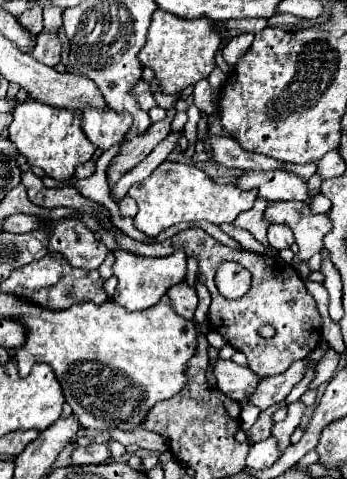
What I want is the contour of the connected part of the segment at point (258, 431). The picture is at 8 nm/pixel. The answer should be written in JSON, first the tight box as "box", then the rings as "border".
{"box":[248,400,286,442],"border":[[[282,400],[282,402],[274,404],[272,408],[266,408],[266,410],[260,412],[256,424],[254,424],[254,426],[250,428],[250,432],[248,432],[248,436],[250,436],[254,442],[260,442],[260,440],[264,440],[264,438],[270,436],[270,430],[272,430],[272,414],[274,414],[278,408],[286,408],[286,400]]]}

